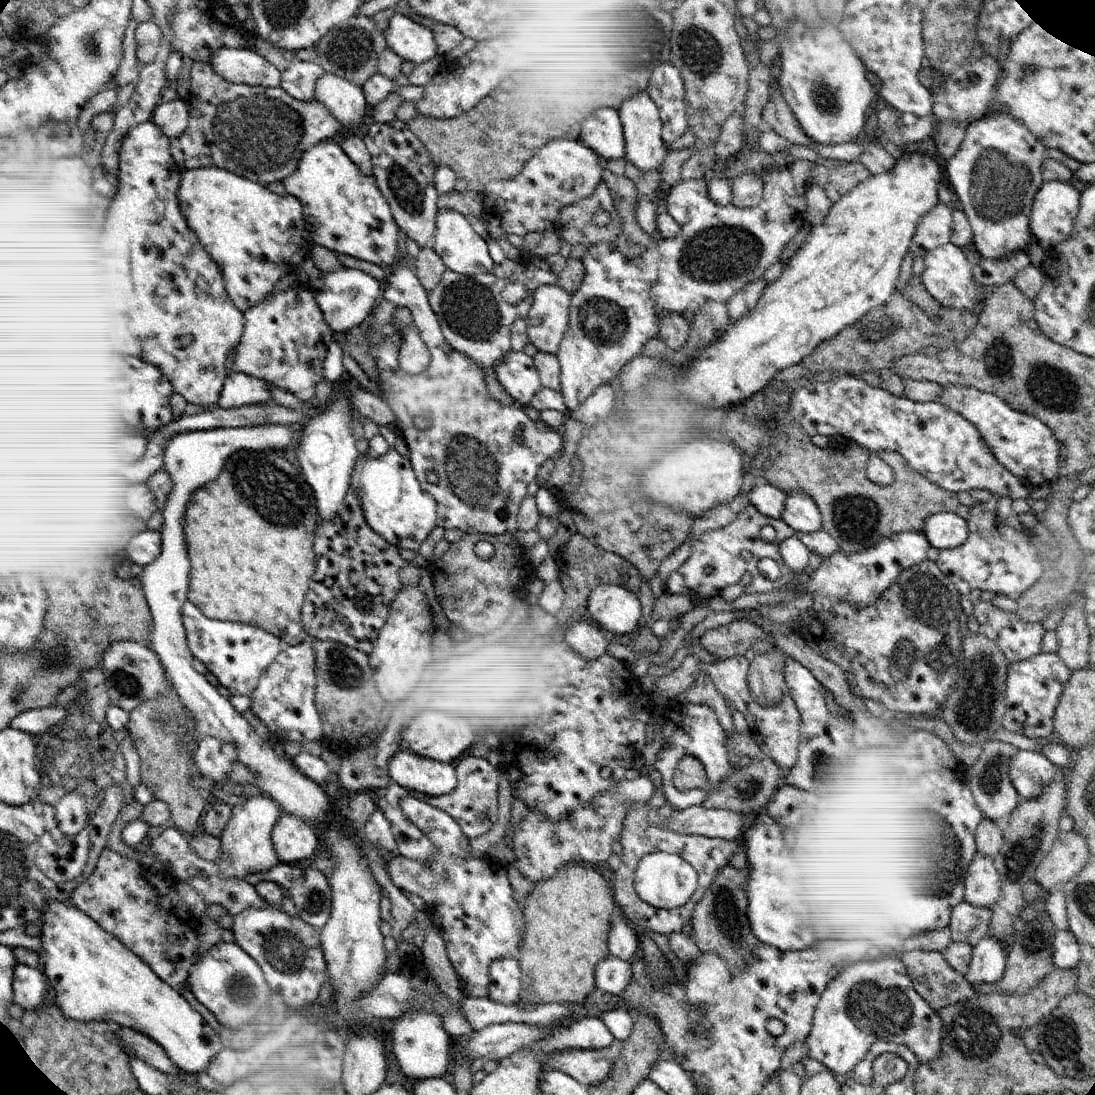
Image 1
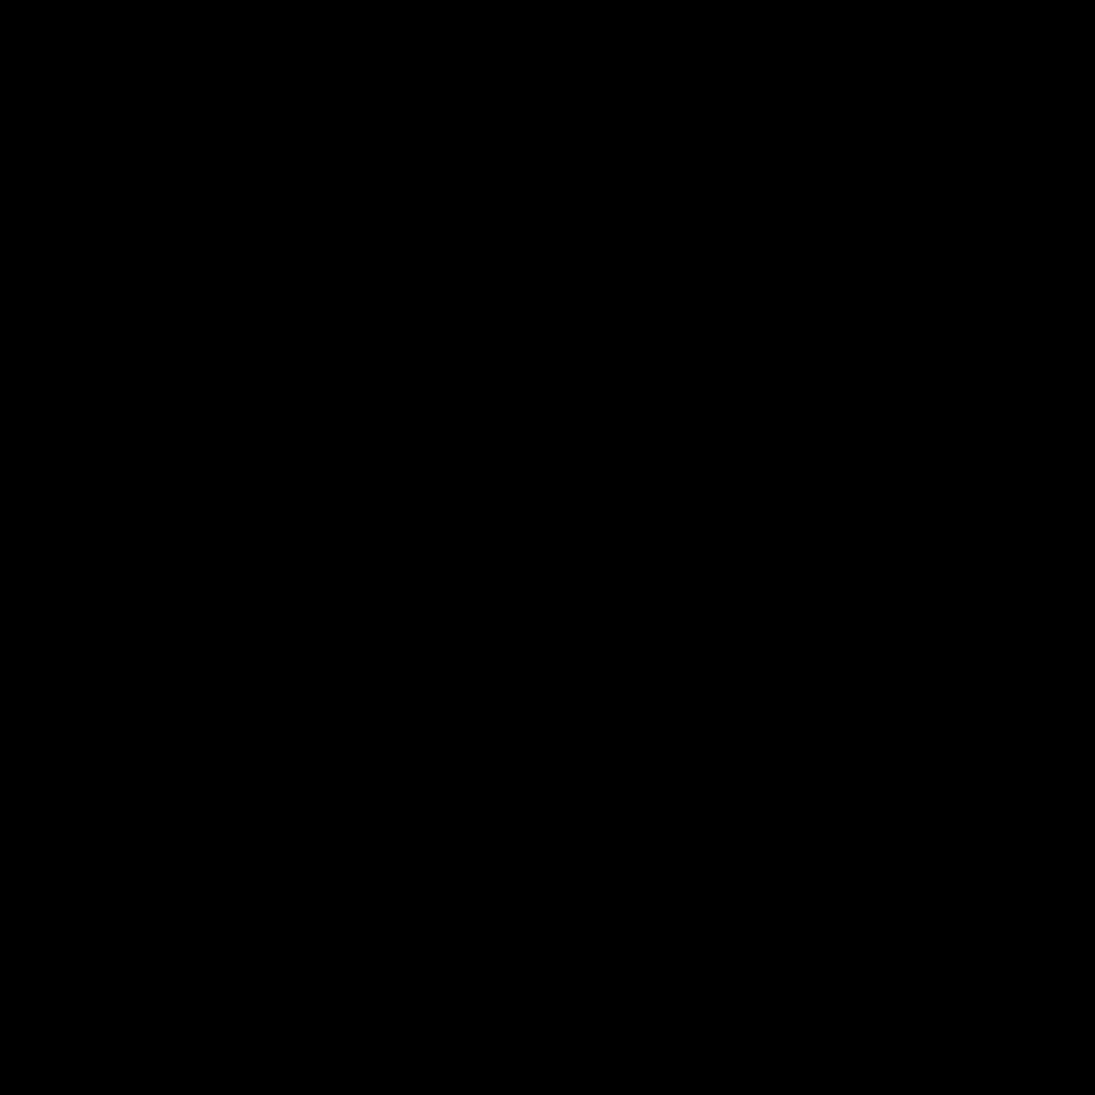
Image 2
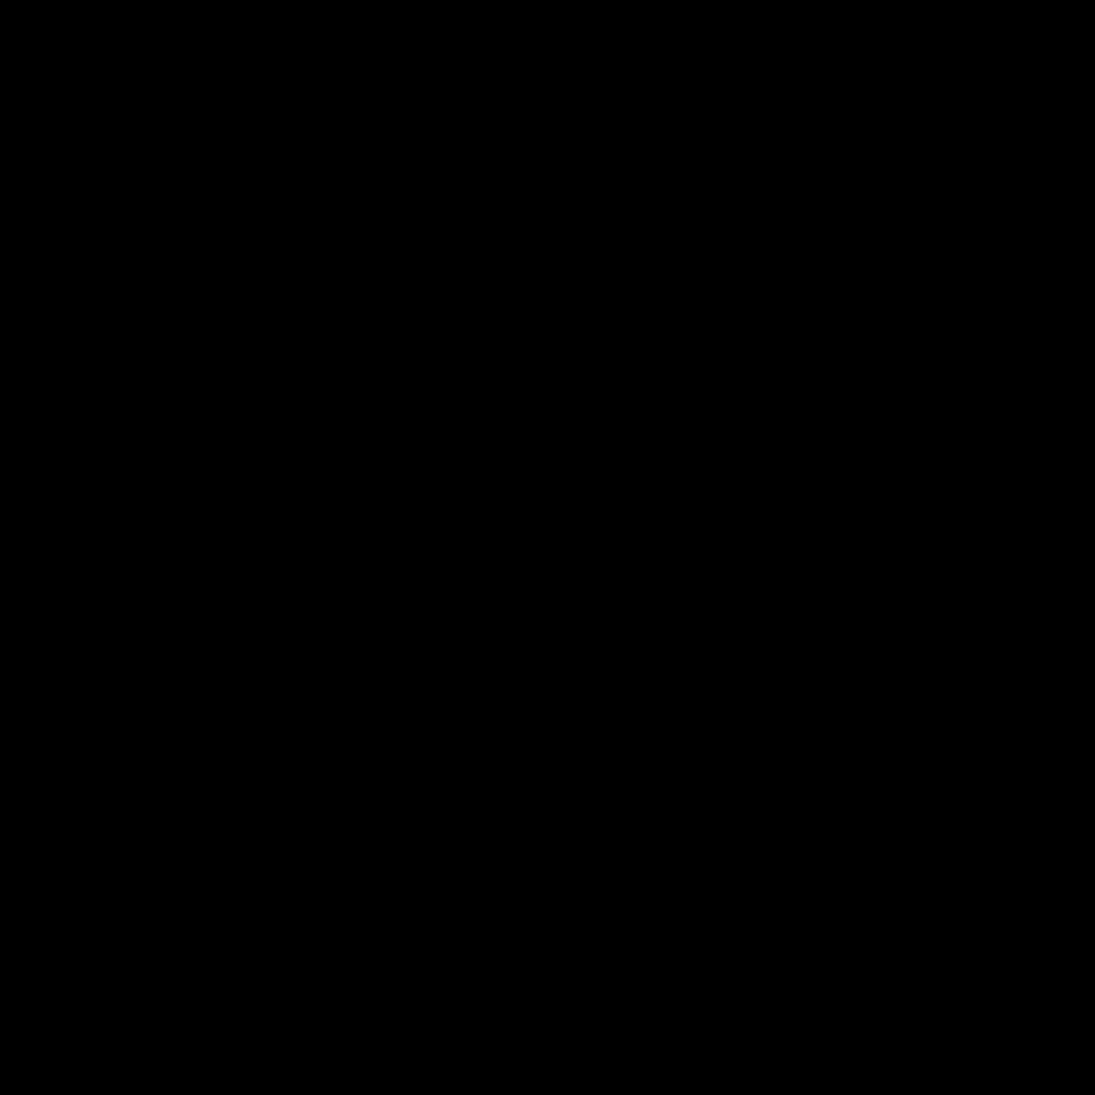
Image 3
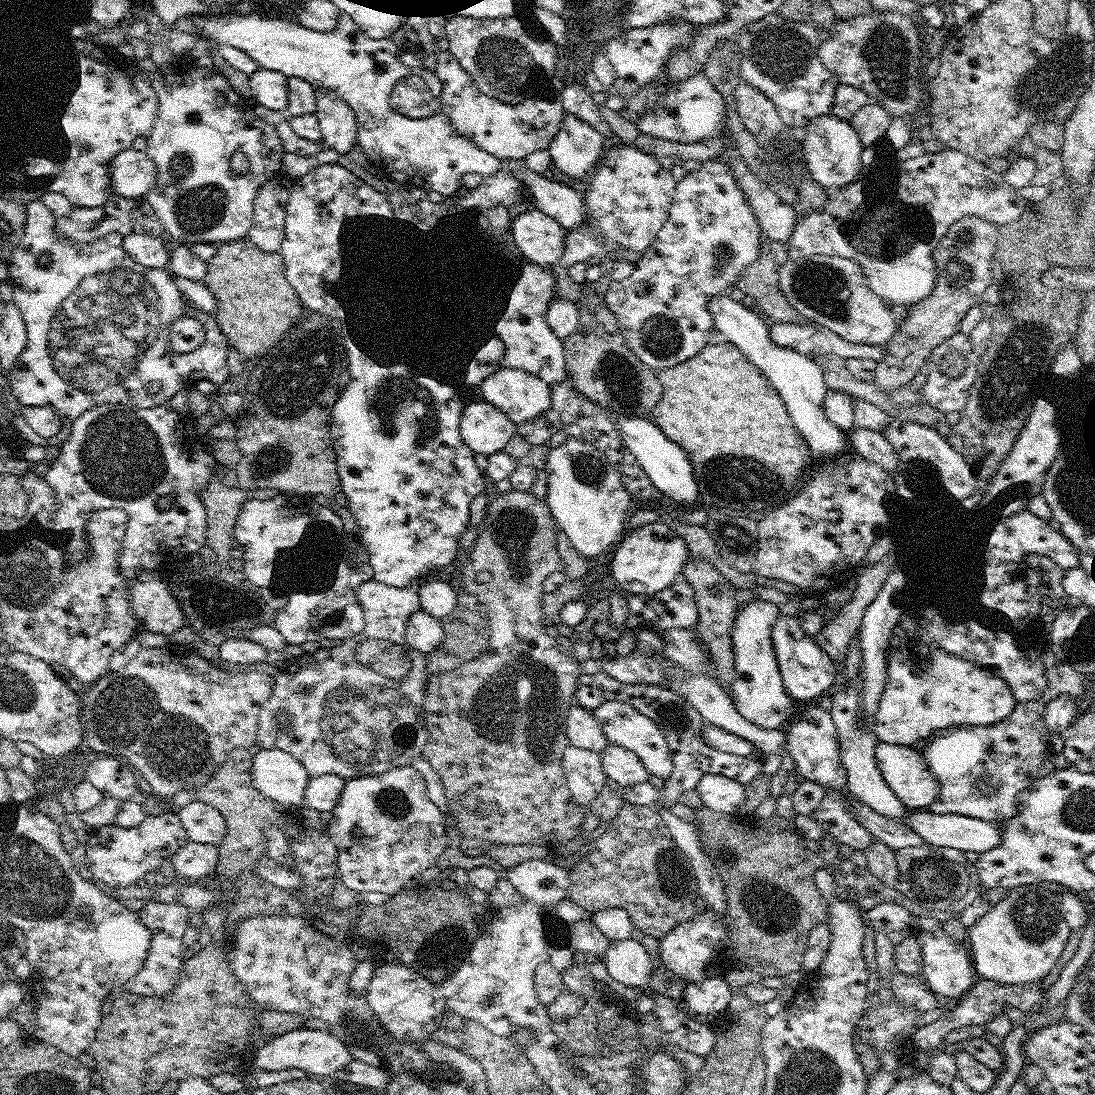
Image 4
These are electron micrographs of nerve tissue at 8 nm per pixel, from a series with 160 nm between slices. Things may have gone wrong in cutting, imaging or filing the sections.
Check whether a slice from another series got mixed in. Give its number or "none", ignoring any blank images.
none

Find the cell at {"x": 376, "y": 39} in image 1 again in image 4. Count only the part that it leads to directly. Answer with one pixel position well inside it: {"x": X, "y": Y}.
{"x": 928, "y": 878}

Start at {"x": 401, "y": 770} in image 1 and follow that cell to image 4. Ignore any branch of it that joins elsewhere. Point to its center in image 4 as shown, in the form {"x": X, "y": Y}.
{"x": 523, "y": 397}

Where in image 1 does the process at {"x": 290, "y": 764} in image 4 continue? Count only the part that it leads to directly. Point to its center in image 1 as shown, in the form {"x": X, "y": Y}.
{"x": 800, "y": 512}

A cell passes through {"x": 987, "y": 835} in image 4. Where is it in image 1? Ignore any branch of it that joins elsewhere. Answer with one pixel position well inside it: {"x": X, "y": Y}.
{"x": 234, "y": 64}

